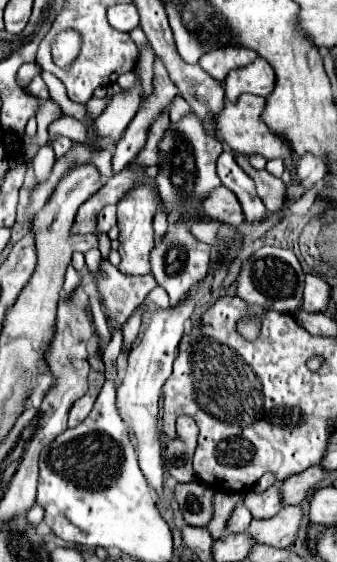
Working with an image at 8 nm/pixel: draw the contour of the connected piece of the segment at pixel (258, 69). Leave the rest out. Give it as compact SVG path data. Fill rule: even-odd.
M258 57L254 63L230 71L230 75L224 81L224 91L228 101L238 101L238 97L244 93L268 97L274 89L274 83L276 83L274 69L268 65L268 61Z

